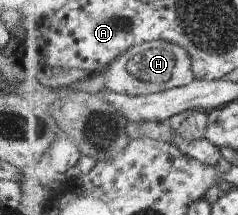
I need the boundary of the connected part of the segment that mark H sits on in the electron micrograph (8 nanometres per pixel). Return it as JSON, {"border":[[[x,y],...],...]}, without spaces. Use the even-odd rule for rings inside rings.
{"border":[[[151,40],[139,44],[139,47],[131,46],[127,53],[109,67],[105,75],[105,87],[118,94],[142,96],[186,86],[195,79],[197,77],[193,71],[192,57],[184,47],[169,41]]]}

